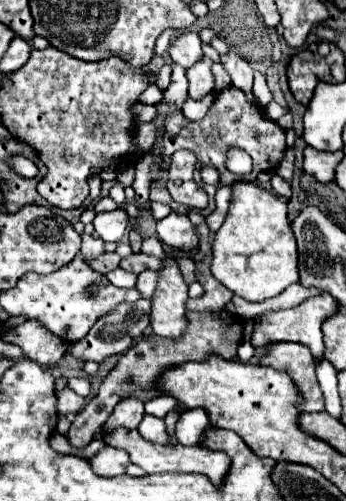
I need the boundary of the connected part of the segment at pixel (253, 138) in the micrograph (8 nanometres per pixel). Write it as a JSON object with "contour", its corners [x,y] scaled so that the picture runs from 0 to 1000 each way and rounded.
{"contour":[[[676,170],[642,178],[618,206],[607,210],[601,226],[578,242],[549,242],[532,234],[526,222],[497,222],[474,238],[474,261],[468,261],[468,305],[462,305],[462,337],[480,337],[491,325],[491,315],[503,301],[514,297],[543,297],[566,305],[566,317],[578,329],[618,329],[636,341],[636,365],[665,369],[682,361],[682,349],[665,345],[647,329],[653,321],[653,301],[665,293],[694,293],[705,297],[728,317],[734,317],[734,337],[728,353],[740,353],[757,341],[792,341],[798,329],[815,321],[821,301],[827,301],[827,281],[821,281],[821,257],[780,242],[763,230],[763,218],[751,210],[723,206],[705,194],[699,178],[682,178]]]}

